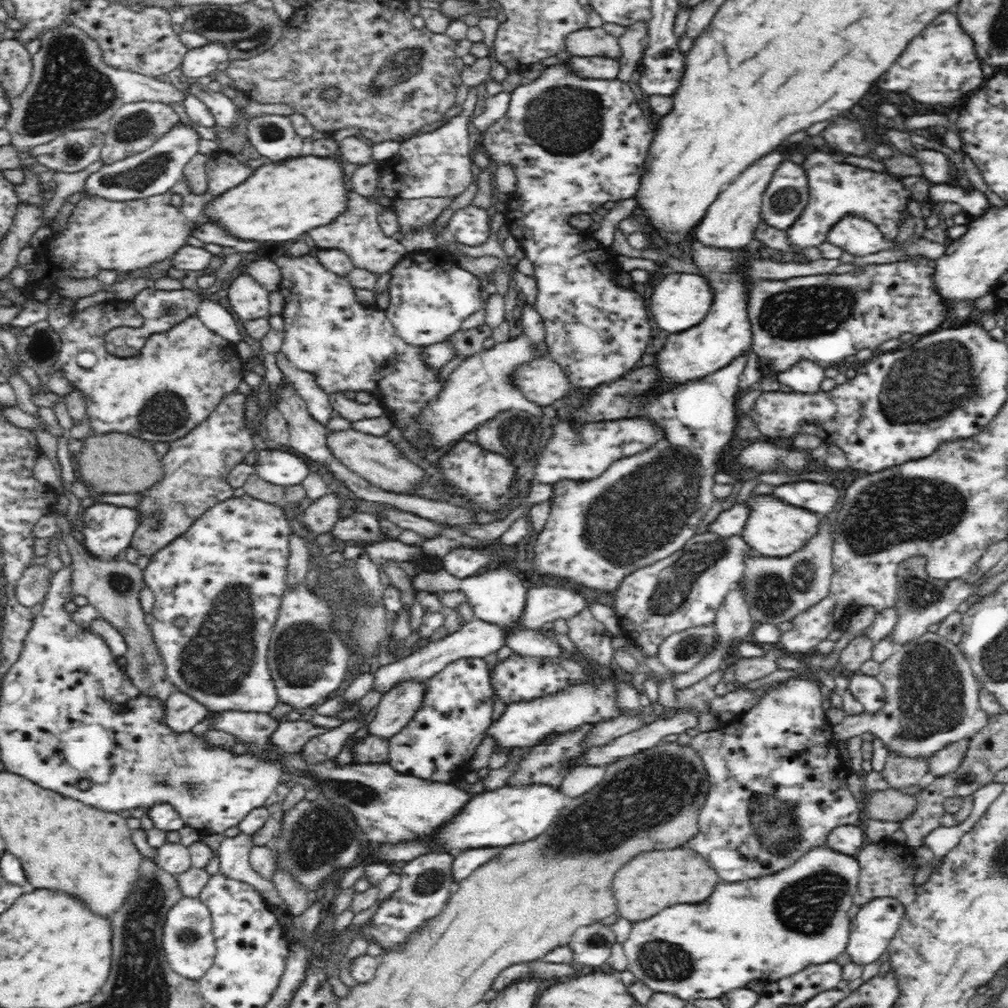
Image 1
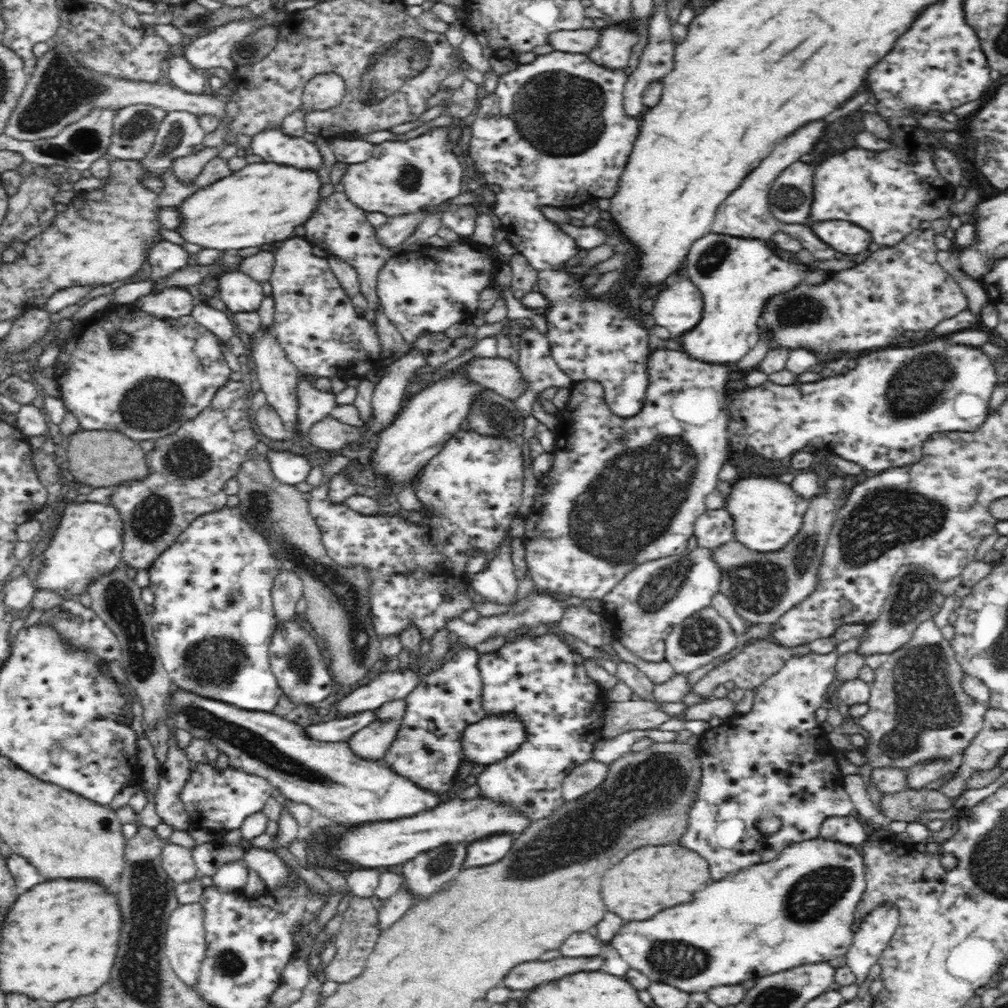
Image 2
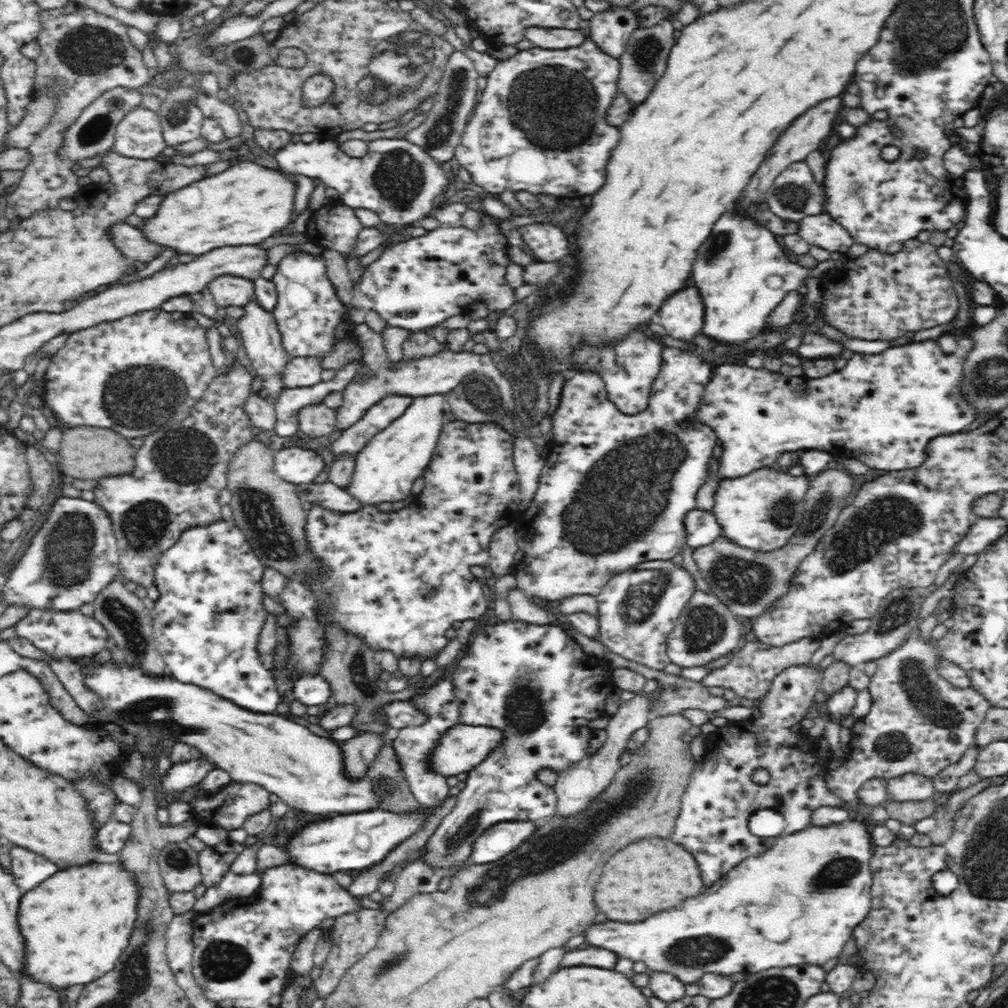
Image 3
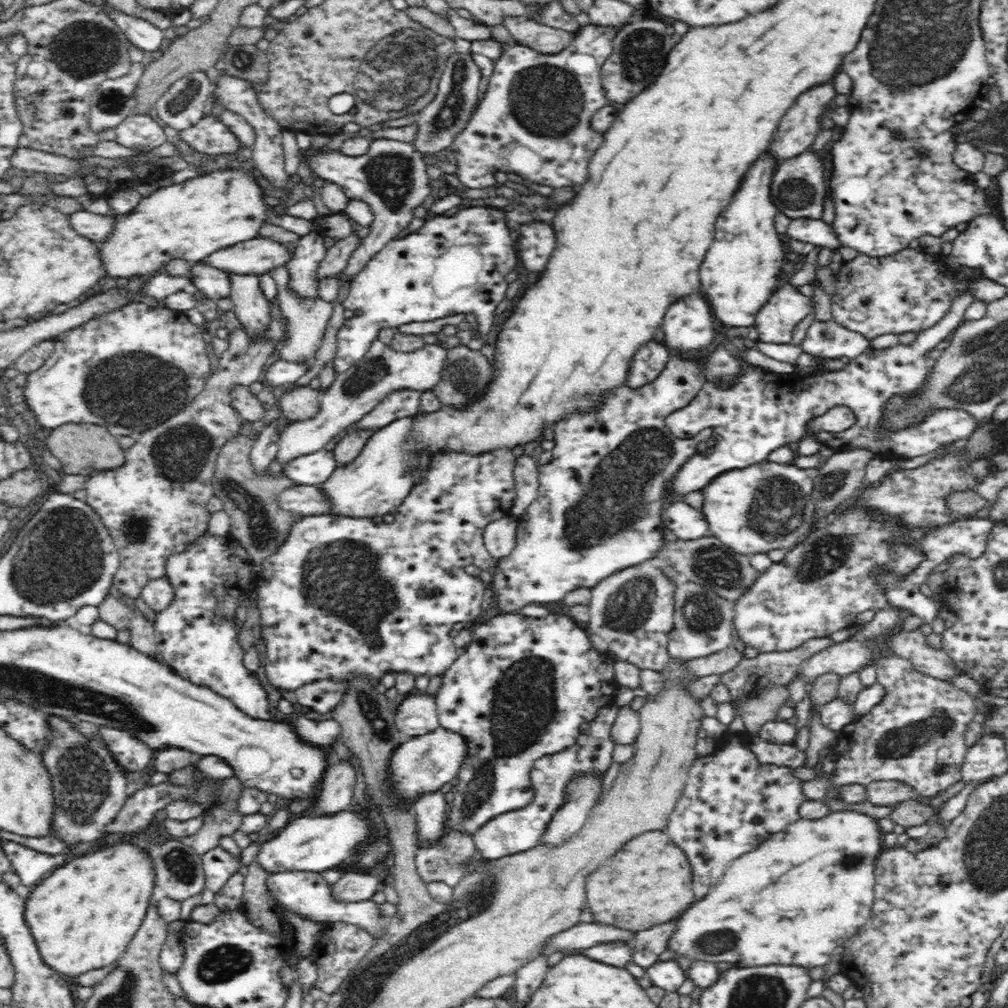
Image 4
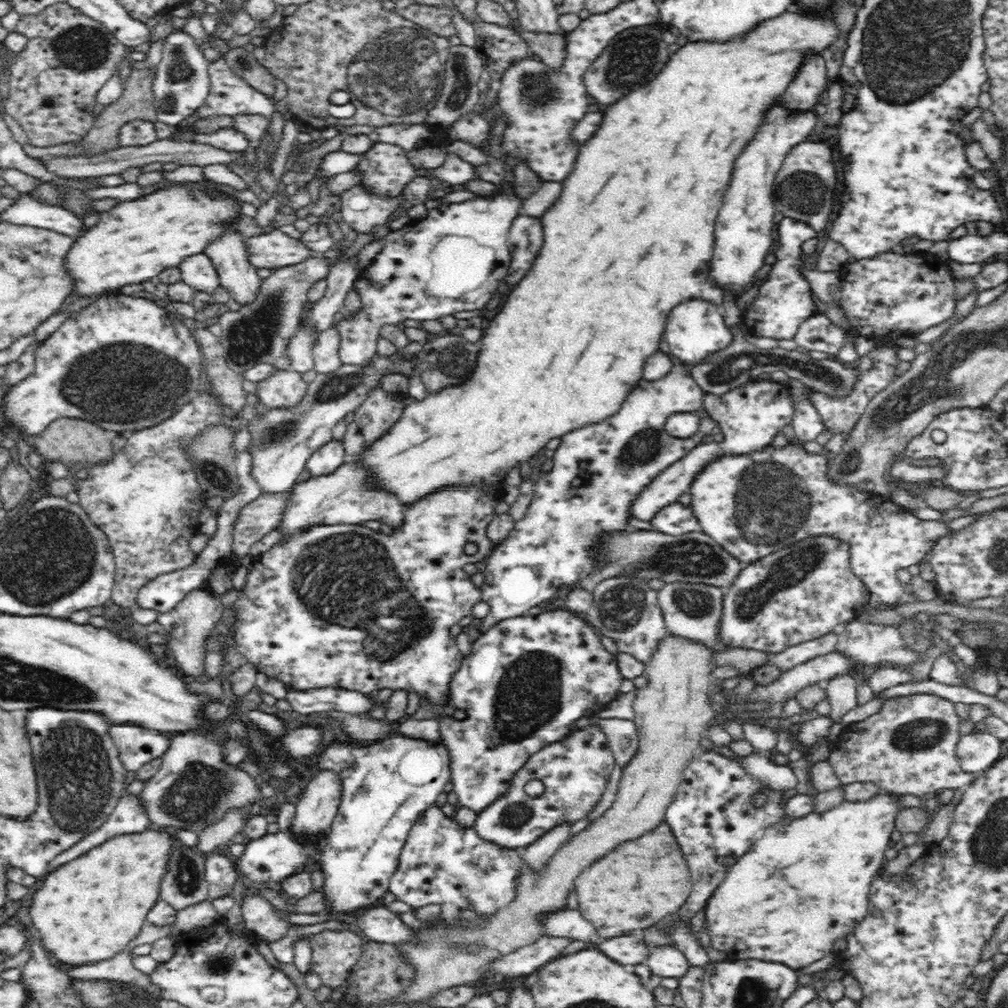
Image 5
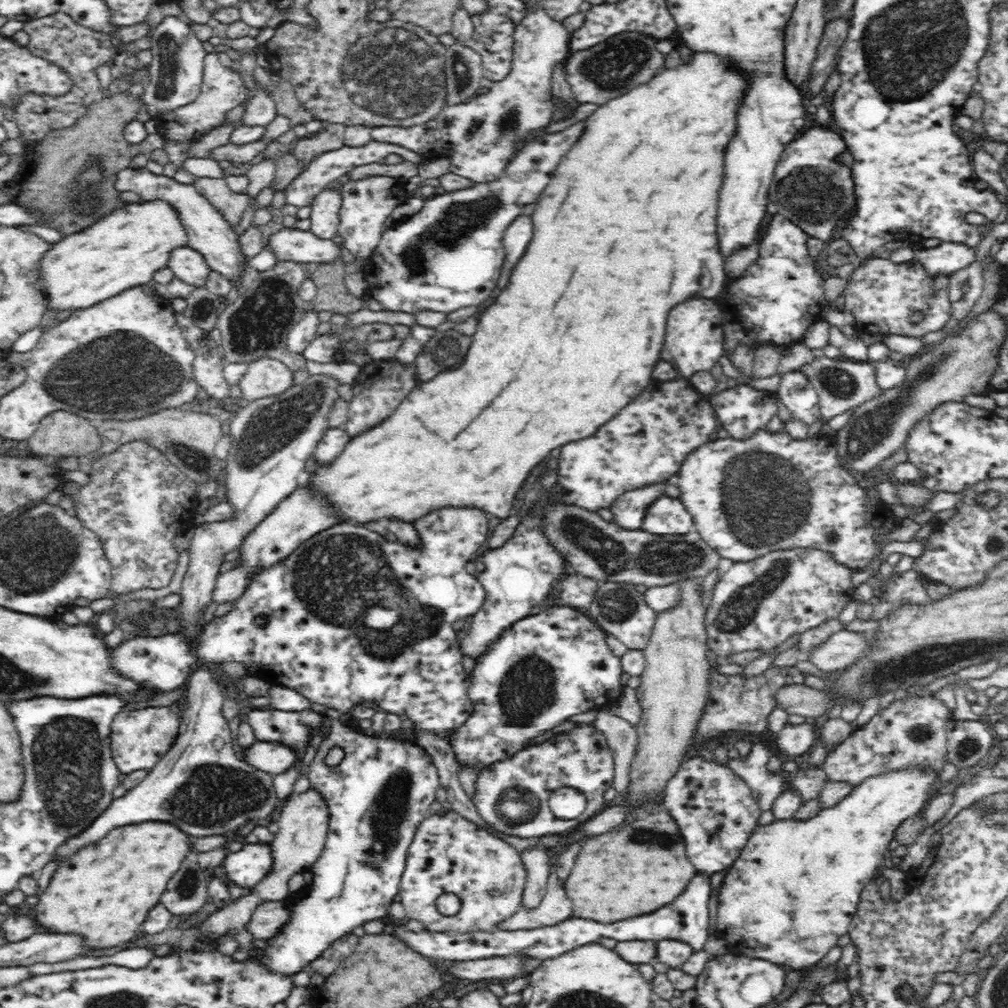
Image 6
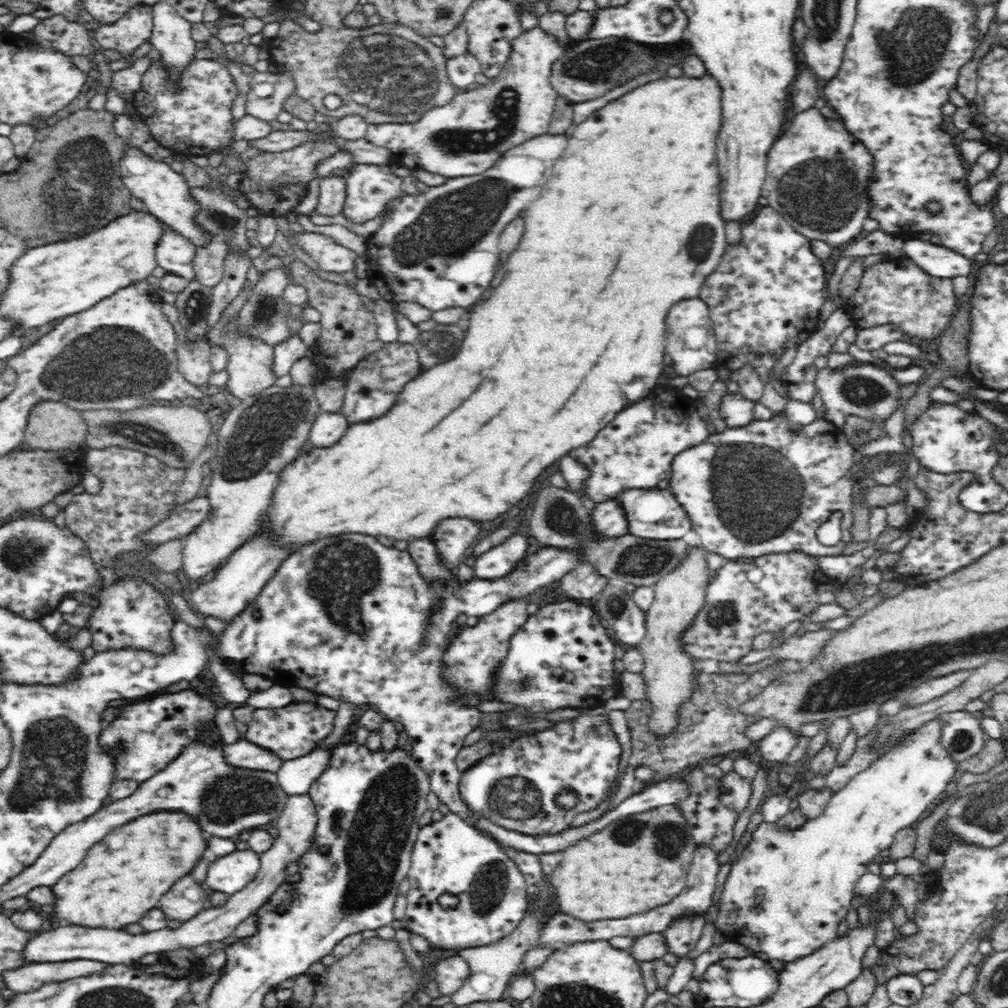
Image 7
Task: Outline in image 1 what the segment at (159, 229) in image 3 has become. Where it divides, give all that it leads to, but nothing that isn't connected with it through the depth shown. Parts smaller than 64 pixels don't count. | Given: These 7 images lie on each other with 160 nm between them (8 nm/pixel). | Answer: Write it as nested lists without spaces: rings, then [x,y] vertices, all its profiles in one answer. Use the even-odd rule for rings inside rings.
[[[303,155],[283,161],[262,165],[240,186],[228,190],[206,210],[208,219],[212,214],[220,218],[232,234],[248,240],[264,240],[264,243],[282,243],[298,240],[304,234],[327,226],[349,210],[350,188],[344,176],[344,157]],[[216,208],[216,212],[212,212]]]

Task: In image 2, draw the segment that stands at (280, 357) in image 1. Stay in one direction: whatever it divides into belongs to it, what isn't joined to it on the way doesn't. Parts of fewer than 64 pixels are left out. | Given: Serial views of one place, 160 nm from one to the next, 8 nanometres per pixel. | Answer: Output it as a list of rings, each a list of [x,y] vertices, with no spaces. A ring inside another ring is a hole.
[[[304,373],[297,374],[298,393],[298,421],[300,431],[306,432],[314,424],[324,418],[331,416],[332,410],[336,408],[335,394],[324,392],[314,388],[314,384],[306,380]]]

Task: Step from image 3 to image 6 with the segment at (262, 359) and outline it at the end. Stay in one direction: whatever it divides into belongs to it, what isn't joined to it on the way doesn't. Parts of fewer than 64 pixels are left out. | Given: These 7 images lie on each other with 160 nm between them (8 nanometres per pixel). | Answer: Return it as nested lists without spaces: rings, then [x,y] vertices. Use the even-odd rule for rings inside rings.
[[[144,166],[118,171],[115,189],[119,192],[126,192],[126,190],[136,192],[142,202],[154,202],[154,200],[168,202],[169,206],[177,212],[177,218],[187,232],[189,238],[187,246],[203,254],[208,267],[222,275],[224,279],[228,279],[228,282],[234,284],[235,281],[240,280],[242,272],[248,265],[244,254],[240,253],[239,236],[219,210],[204,195],[201,195],[194,185],[180,183],[162,174],[156,175]]]

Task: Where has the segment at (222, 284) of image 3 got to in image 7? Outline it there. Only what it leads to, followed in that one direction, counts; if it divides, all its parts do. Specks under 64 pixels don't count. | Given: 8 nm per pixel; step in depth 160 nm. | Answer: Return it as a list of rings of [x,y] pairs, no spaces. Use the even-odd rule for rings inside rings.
[[[164,222],[163,227],[164,234],[155,249],[157,265],[176,277],[186,278],[189,282],[194,280],[195,273],[191,263],[197,247]]]

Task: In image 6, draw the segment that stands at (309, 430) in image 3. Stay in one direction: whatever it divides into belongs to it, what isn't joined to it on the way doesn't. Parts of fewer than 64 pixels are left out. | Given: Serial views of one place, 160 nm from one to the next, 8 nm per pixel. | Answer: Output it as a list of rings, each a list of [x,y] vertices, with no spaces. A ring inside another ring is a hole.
[[[263,356],[245,364],[246,372],[237,382],[242,399],[273,396],[292,386],[293,372],[278,359]]]

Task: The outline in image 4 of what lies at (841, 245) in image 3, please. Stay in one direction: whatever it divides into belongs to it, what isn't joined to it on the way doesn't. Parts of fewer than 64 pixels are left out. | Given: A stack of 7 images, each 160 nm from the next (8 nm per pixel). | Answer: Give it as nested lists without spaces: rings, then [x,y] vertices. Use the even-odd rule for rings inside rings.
[[[798,218],[798,220],[790,220],[786,235],[791,240],[808,242],[825,248],[836,248],[837,250],[841,247],[832,225],[826,224],[821,219]]]

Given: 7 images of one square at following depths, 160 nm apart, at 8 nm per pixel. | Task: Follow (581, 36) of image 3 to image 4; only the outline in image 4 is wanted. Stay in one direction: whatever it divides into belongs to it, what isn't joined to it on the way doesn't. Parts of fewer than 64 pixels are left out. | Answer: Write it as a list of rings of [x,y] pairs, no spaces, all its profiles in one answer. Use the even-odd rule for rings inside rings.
[[[504,16],[502,25],[516,40],[516,44],[547,55],[558,55],[575,37],[575,33],[552,28],[523,16]]]

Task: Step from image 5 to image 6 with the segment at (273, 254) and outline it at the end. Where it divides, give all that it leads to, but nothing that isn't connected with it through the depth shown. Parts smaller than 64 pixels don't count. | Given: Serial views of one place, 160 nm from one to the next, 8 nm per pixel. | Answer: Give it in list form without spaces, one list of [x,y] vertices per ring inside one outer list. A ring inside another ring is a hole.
[[[284,227],[269,238],[267,246],[276,253],[278,261],[292,261],[305,266],[307,263],[323,265],[342,260],[342,246],[331,239],[318,238],[311,230],[304,232]]]

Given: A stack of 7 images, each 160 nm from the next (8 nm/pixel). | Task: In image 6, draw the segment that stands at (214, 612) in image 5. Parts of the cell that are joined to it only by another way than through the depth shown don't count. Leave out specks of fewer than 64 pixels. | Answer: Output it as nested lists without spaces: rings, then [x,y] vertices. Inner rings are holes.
[[[310,375],[303,383],[299,385],[292,385],[284,392],[280,392],[280,394],[274,394],[273,396],[268,396],[264,398],[258,398],[256,400],[250,400],[248,404],[241,405],[240,410],[236,413],[235,416],[231,416],[231,419],[226,418],[227,425],[227,434],[230,436],[230,450],[228,450],[228,454],[224,462],[226,462],[226,466],[224,466],[224,473],[226,473],[227,478],[224,480],[224,485],[219,487],[219,496],[222,500],[226,501],[226,503],[230,503],[230,507],[234,509],[234,518],[228,518],[228,520],[220,520],[218,522],[209,522],[201,525],[196,525],[194,529],[194,536],[189,542],[189,546],[187,548],[189,562],[187,565],[186,573],[184,574],[182,583],[181,583],[181,604],[177,607],[178,609],[178,618],[182,618],[184,623],[181,625],[179,629],[185,630],[189,636],[196,636],[198,634],[198,628],[202,628],[202,624],[200,624],[200,618],[202,618],[202,612],[204,612],[204,608],[208,606],[208,604],[212,603],[212,592],[215,590],[215,582],[216,578],[218,578],[218,568],[222,562],[224,562],[224,557],[230,551],[237,549],[243,543],[243,540],[247,537],[249,532],[252,532],[260,522],[262,522],[277,506],[282,502],[285,498],[288,498],[297,488],[298,488],[298,476],[300,476],[300,472],[304,469],[304,463],[310,456],[315,453],[316,445],[319,444],[320,438],[324,436],[324,430],[327,430],[329,426],[329,422],[327,421],[328,416],[328,408],[334,404],[334,400],[339,398],[338,392],[336,388],[340,386],[338,380],[334,378],[330,378],[324,375]],[[201,666],[190,674],[188,694],[182,700],[179,733],[170,751],[153,766],[138,786],[112,800],[107,810],[76,837],[68,838],[52,854],[50,861],[60,864],[84,846],[98,842],[116,826],[148,820],[172,822],[180,830],[196,837],[225,835],[250,821],[266,819],[278,808],[273,775],[259,771],[235,756],[230,728],[222,716],[224,694],[210,672]]]

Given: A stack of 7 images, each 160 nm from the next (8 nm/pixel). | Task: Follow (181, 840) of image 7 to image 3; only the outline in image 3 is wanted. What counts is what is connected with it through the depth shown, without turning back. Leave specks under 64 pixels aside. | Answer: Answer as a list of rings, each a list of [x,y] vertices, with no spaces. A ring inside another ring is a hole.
[[[119,862],[86,866],[84,870],[66,870],[41,882],[34,890],[25,892],[17,910],[17,929],[24,938],[24,963],[21,974],[38,984],[52,988],[86,986],[108,974],[128,946],[128,934],[136,918],[137,886],[133,876]]]

